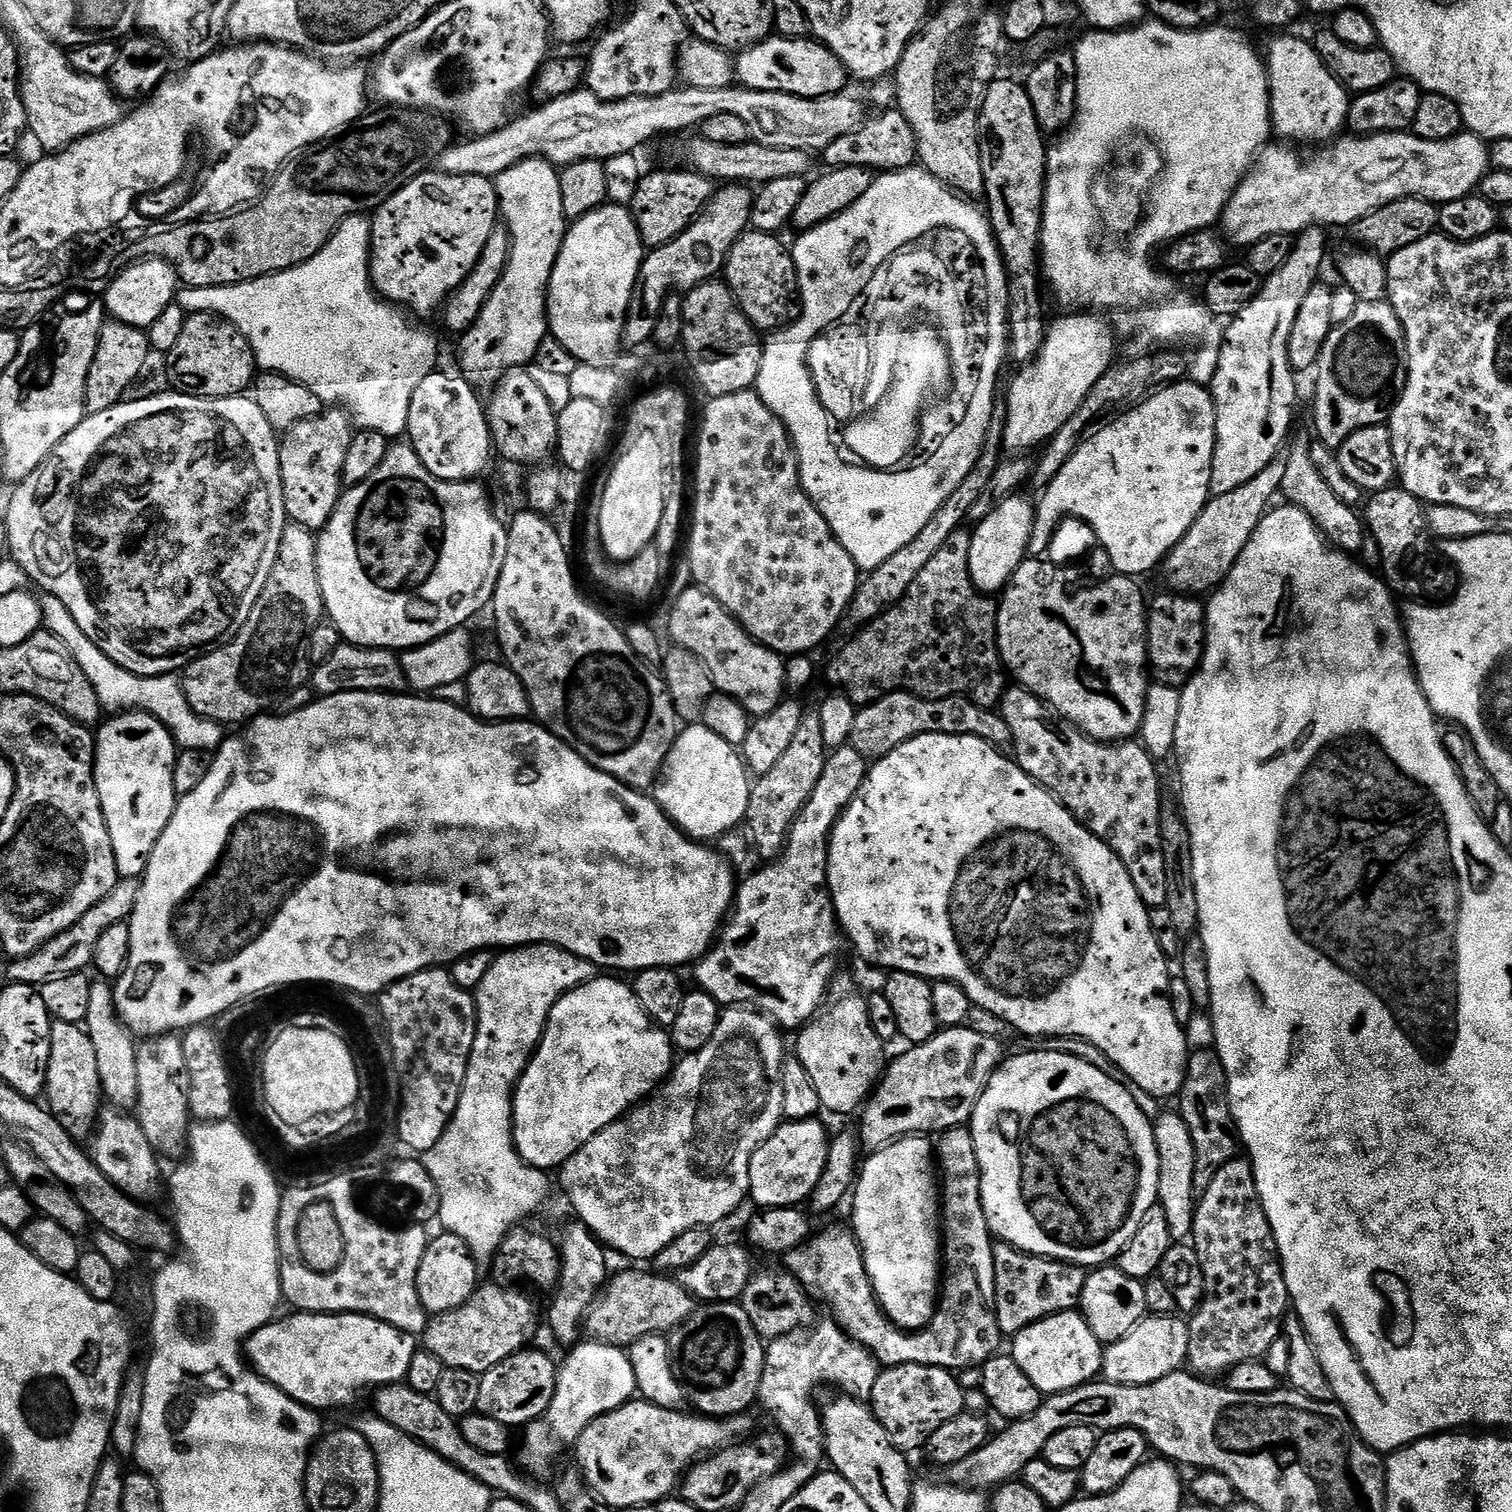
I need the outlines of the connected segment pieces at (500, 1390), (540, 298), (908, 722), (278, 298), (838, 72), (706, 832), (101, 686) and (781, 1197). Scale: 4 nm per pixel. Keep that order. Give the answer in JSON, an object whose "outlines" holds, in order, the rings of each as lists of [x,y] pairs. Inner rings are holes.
{"outlines":[[[[532,1351],[515,1352],[510,1358],[498,1362],[498,1366],[494,1366],[490,1371],[480,1376],[476,1411],[494,1418],[497,1422],[502,1422],[509,1430],[523,1429],[531,1424],[533,1420],[541,1419],[544,1413],[547,1412],[550,1402],[556,1393],[557,1361],[552,1361],[544,1352]]],[[[539,158],[523,160],[510,166],[510,170],[506,170],[501,176],[495,177],[494,183],[498,212],[502,217],[503,227],[508,230],[510,240],[506,270],[498,286],[494,286],[494,294],[490,294],[486,306],[482,306],[482,314],[478,314],[474,326],[470,326],[468,331],[459,337],[461,358],[473,360],[472,368],[476,371],[477,380],[475,383],[488,384],[487,386],[495,385],[497,380],[502,379],[513,368],[524,368],[537,359],[536,351],[543,346],[544,335],[547,337],[550,332],[548,283],[564,245],[566,231],[566,217],[562,210],[562,186],[557,165]]],[[[892,692],[888,696],[883,696],[881,700],[875,700],[872,704],[863,705],[857,711],[850,746],[854,750],[858,750],[858,754],[862,754],[865,760],[875,762],[881,760],[886,754],[890,754],[899,744],[905,744],[907,740],[912,740],[915,736],[921,736],[922,734],[973,736],[974,738],[982,738],[988,744],[997,746],[1008,746],[1012,743],[1010,726],[1006,726],[1006,722],[1000,717],[999,711],[978,706],[973,700],[968,700],[962,694],[959,696],[947,696],[941,700],[926,700],[922,696],[915,696],[913,692]]],[[[367,215],[347,216],[343,222],[336,227],[335,234],[328,239],[326,246],[314,254],[306,262],[302,262],[293,268],[287,268],[281,272],[272,272],[269,276],[263,276],[257,280],[247,280],[241,284],[227,284],[226,286],[214,286],[213,288],[190,288],[181,287],[177,291],[175,303],[181,304],[184,311],[189,314],[198,312],[211,312],[214,316],[220,316],[223,320],[229,320],[246,338],[246,342],[256,355],[257,369],[265,372],[277,372],[318,394],[325,406],[339,406],[352,417],[353,425],[357,429],[366,432],[377,432],[389,438],[400,438],[407,433],[408,419],[410,418],[410,401],[414,398],[414,390],[422,383],[430,373],[437,371],[436,359],[440,356],[440,344],[428,332],[415,328],[413,321],[396,305],[388,303],[381,298],[372,286],[372,276],[368,273],[368,258],[372,254],[372,221]]],[[[773,35],[771,39],[761,39],[745,47],[735,57],[734,76],[743,87],[759,92],[794,94],[802,98],[839,96],[847,89],[844,87],[850,84],[848,72],[843,62],[826,45],[812,38]]],[[[692,722],[676,733],[670,754],[666,754],[660,774],[656,777],[654,799],[680,831],[694,840],[716,842],[728,831],[739,829],[745,823],[751,790],[750,773],[744,767],[744,757],[737,745],[726,742],[726,738],[718,738],[718,734],[714,734],[714,730],[710,730],[703,722]]],[[[53,596],[46,600],[46,628],[54,633],[70,650],[70,654],[82,666],[86,678],[94,686],[94,694],[98,694],[98,702],[101,709],[108,714],[119,714],[121,712],[149,712],[158,722],[168,727],[172,739],[176,741],[177,749],[189,748],[190,750],[202,750],[203,752],[215,753],[216,749],[226,739],[225,729],[218,722],[202,718],[186,702],[186,694],[181,677],[176,674],[166,676],[136,676],[127,672],[122,666],[118,666],[104,651],[101,650],[74,622],[70,610],[62,606],[62,601]],[[48,603],[48,604],[47,604]]],[[[819,1119],[790,1120],[780,1127],[750,1158],[750,1186],[748,1195],[757,1209],[794,1208],[803,1205],[818,1186],[822,1170],[826,1170],[830,1132],[820,1125]]]]}

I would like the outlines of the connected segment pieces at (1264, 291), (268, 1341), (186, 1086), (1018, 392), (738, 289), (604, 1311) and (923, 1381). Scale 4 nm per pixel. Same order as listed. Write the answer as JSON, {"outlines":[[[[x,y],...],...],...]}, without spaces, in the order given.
{"outlines":[[[[1317,226],[1299,233],[1292,241],[1290,258],[1266,277],[1257,296],[1227,321],[1228,329],[1222,332],[1218,366],[1210,385],[1216,407],[1212,496],[1230,494],[1230,490],[1246,486],[1254,474],[1266,470],[1273,458],[1281,455],[1289,439],[1297,380],[1288,357],[1290,330],[1306,294],[1321,279],[1320,267],[1328,252],[1328,236],[1324,232],[1327,231]]],[[[301,1311],[292,1315],[296,1316],[259,1328],[248,1337],[242,1351],[253,1372],[313,1410],[344,1408],[367,1388],[401,1383],[410,1370],[410,1358],[418,1351],[413,1337],[373,1316]]],[[[165,1034],[141,1039],[136,1046],[138,1062],[138,1102],[136,1121],[146,1134],[146,1142],[161,1157],[179,1161],[188,1150],[188,1134],[194,1117],[190,1110],[190,1066],[186,1066],[184,1041],[179,1035]]],[[[1064,315],[1068,316],[1054,321],[1053,324],[1051,321],[1047,325],[1040,353],[1036,355],[1036,359],[1031,364],[1027,365],[1026,370],[1017,371],[1020,373],[1013,378],[1012,385],[1006,392],[1008,413],[1006,414],[1003,447],[1008,452],[1012,451],[1009,453],[1028,454],[1031,453],[1031,448],[1039,449],[1047,444],[1054,434],[1058,434],[1058,430],[1062,430],[1062,426],[1066,426],[1066,422],[1070,422],[1070,418],[1074,418],[1078,406],[1082,406],[1082,402],[1086,398],[1086,394],[1090,394],[1094,382],[1098,382],[1098,378],[1102,378],[1102,374],[1106,374],[1117,359],[1117,357],[1115,358],[1116,344],[1104,333],[1104,328],[1095,320],[1095,318],[1097,319],[1095,315]]],[[[749,230],[736,239],[734,246],[728,255],[728,263],[722,269],[723,279],[728,288],[732,291],[732,296],[740,309],[744,312],[744,317],[752,323],[752,327],[757,330],[779,330],[788,327],[792,323],[798,312],[798,297],[800,294],[800,283],[798,274],[794,266],[789,245],[780,241],[779,235],[770,232],[757,232]]],[[[655,1271],[649,1272],[620,1272],[611,1277],[605,1284],[603,1292],[596,1298],[596,1303],[588,1309],[588,1314],[584,1318],[583,1331],[588,1332],[593,1341],[601,1344],[612,1344],[615,1348],[627,1349],[629,1344],[638,1342],[638,1338],[646,1338],[653,1334],[667,1334],[673,1328],[677,1328],[690,1314],[696,1311],[698,1301],[695,1296],[691,1296],[684,1289],[679,1279],[669,1278],[664,1274],[657,1274]]],[[[899,1364],[881,1371],[878,1382],[874,1382],[870,1407],[895,1448],[905,1454],[911,1453],[911,1448],[923,1449],[938,1426],[965,1411],[965,1389],[952,1376],[949,1369],[921,1364]]]]}

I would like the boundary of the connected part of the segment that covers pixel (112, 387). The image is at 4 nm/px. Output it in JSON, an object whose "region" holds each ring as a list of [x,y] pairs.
{"region":[[[111,318],[105,319],[102,334],[98,334],[98,350],[94,350],[94,362],[90,362],[90,374],[86,374],[85,409],[89,413],[101,412],[121,403],[129,395],[128,387],[143,374],[148,356],[150,345],[145,329],[126,326],[126,322]]]}

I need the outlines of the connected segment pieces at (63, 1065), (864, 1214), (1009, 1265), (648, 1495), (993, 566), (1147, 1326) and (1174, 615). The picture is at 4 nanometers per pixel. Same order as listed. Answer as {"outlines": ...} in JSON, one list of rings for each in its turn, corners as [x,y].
{"outlines":[[[[53,1020],[44,1096],[48,1111],[58,1118],[58,1122],[62,1122],[62,1126],[66,1126],[68,1133],[77,1142],[87,1141],[102,1111],[98,1058],[87,1028],[74,1022]]],[[[924,1134],[901,1136],[880,1151],[871,1153],[859,1169],[851,1201],[850,1224],[864,1255],[866,1274],[872,1279],[876,1298],[884,1308],[885,1317],[905,1330],[919,1330],[931,1322],[942,1284],[942,1196],[938,1191],[934,1144],[928,1140],[931,1139]]],[[[1003,1242],[993,1243],[994,1254],[994,1306],[1001,1333],[1005,1337],[1017,1336],[1026,1326],[1059,1312],[1071,1312],[1080,1303],[1080,1295],[1086,1286],[1088,1272],[1077,1264],[1066,1264],[1063,1260],[1051,1260],[1048,1256],[1031,1256]]],[[[633,1398],[582,1430],[574,1445],[575,1463],[588,1479],[588,1485],[614,1510],[635,1510],[643,1504],[667,1500],[697,1460],[737,1443],[752,1428],[748,1414],[709,1418],[686,1413]]],[[[1017,494],[1006,498],[1006,502],[990,510],[990,514],[986,514],[986,518],[982,518],[971,529],[970,578],[979,592],[1000,594],[1007,588],[1012,575],[1029,555],[1028,547],[1035,521],[1036,510],[1033,501],[1028,501],[1024,494]]],[[[1149,1314],[1118,1342],[1107,1345],[1104,1361],[1100,1367],[1103,1379],[1118,1386],[1142,1386],[1166,1378],[1166,1374],[1179,1372],[1185,1367],[1188,1358],[1190,1338],[1188,1325],[1179,1315],[1157,1316]]],[[[1187,594],[1151,597],[1148,609],[1148,667],[1155,683],[1183,689],[1204,656],[1206,608]]]]}

